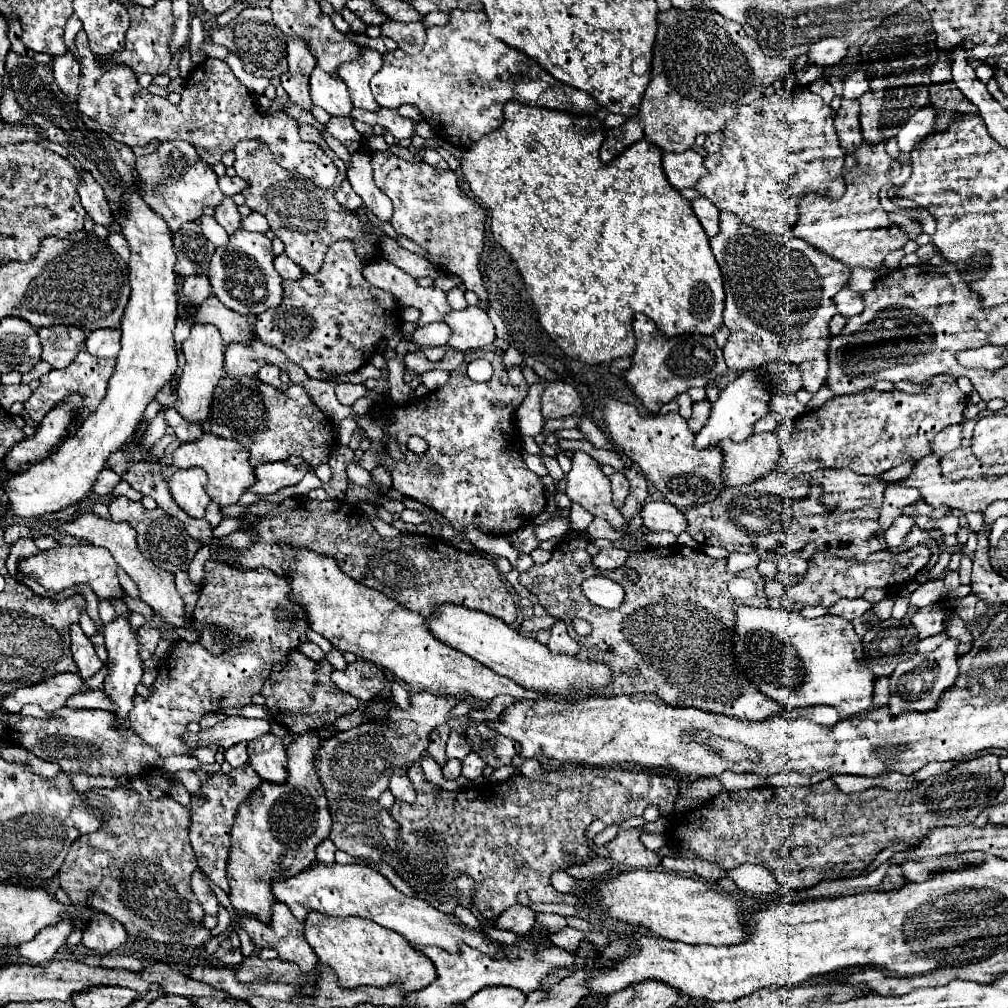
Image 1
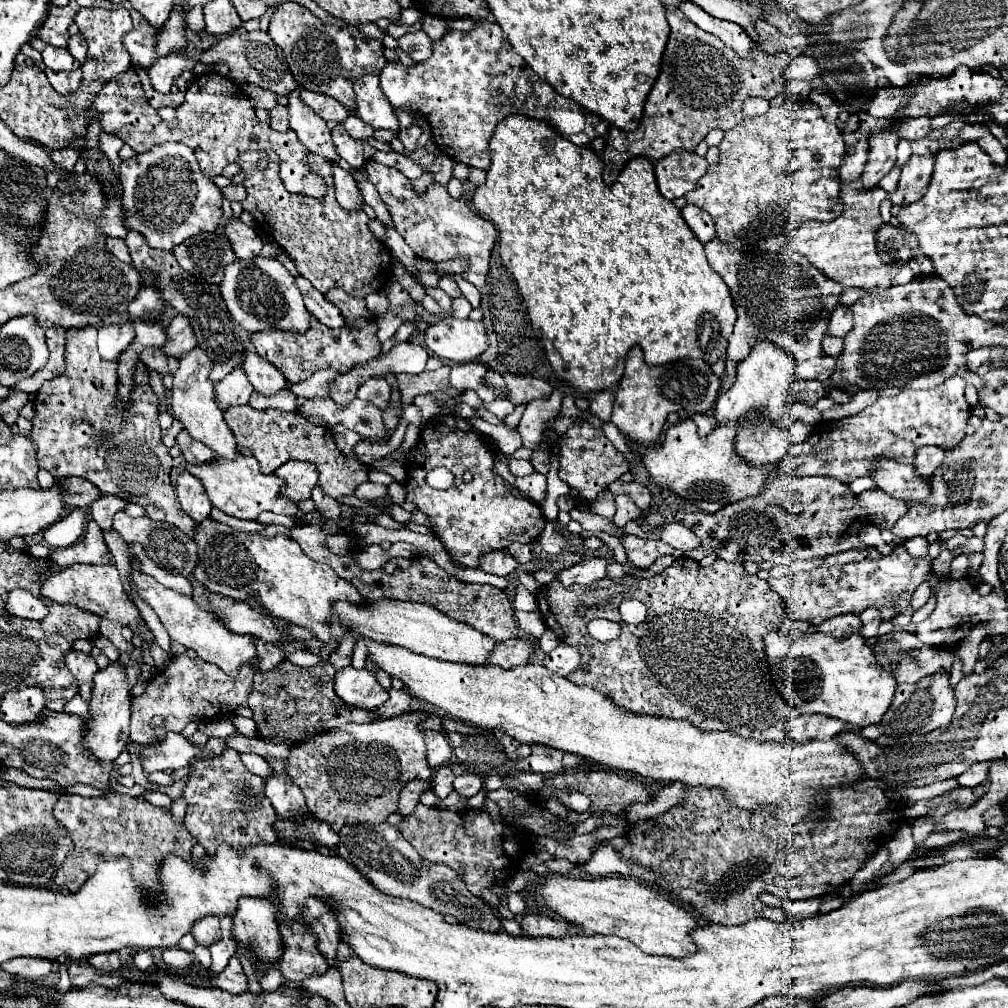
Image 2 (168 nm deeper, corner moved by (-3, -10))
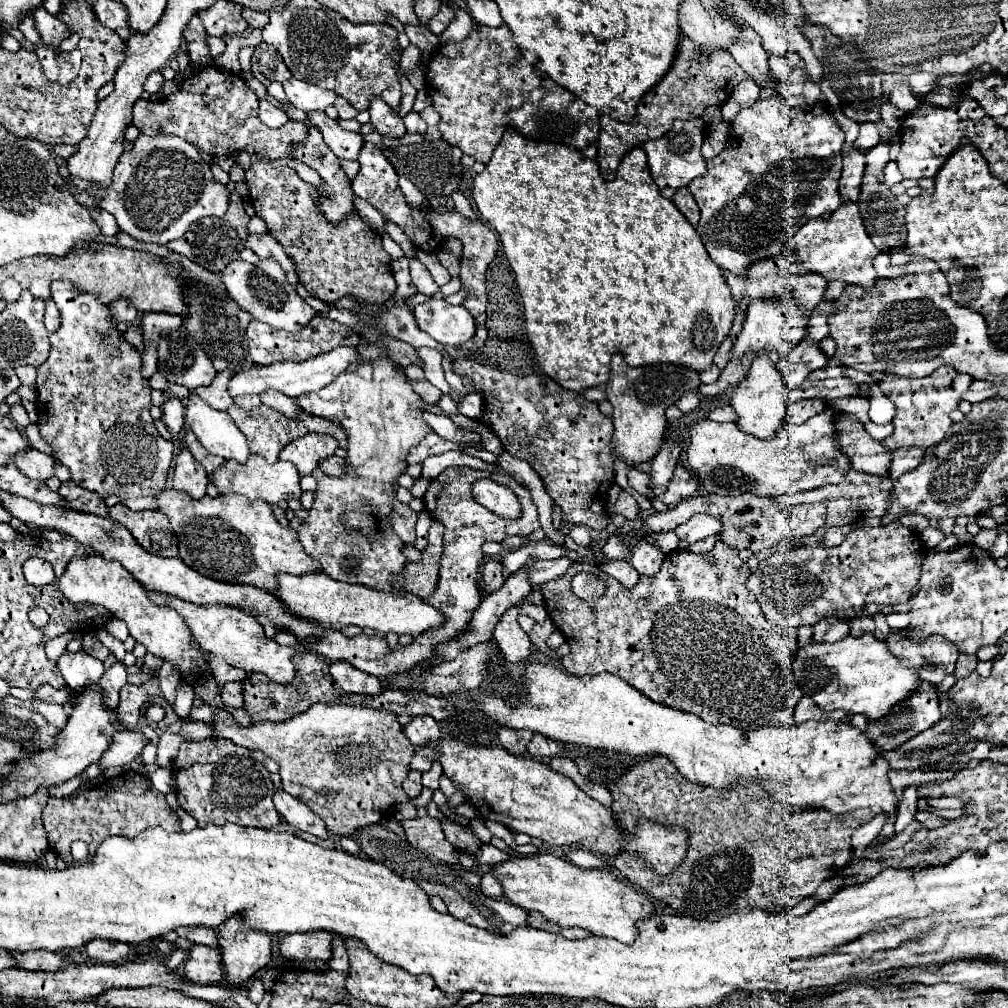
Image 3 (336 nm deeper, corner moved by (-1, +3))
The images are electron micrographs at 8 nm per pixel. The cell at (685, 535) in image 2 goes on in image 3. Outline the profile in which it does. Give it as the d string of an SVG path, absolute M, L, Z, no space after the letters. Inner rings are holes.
M696 514L696 516L692 516L686 524L676 526L676 528L674 528L674 534L676 534L680 540L684 540L684 542L694 544L694 542L698 542L698 540L702 540L702 538L716 536L720 530L722 530L722 526L720 526L720 522L718 522L716 518L712 518L712 516L708 516L708 514Z

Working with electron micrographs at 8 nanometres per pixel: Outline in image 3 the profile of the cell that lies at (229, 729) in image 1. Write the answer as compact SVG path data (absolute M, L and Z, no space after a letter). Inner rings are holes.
M118 730L118 732L114 732L112 746L100 758L102 770L106 770L110 766L128 766L130 762L134 762L142 754L142 750L148 742L150 740L144 736L142 730Z

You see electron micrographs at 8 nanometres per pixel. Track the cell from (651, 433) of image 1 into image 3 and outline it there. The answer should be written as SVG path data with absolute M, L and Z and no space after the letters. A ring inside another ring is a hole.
M826 406L800 426L784 424L772 440L760 440L742 432L734 422L714 422L708 418L696 420L688 426L686 462L698 476L702 490L714 494L738 496L754 492L758 496L796 494L820 488L830 482L844 480L850 462L836 450L832 442L832 410Z

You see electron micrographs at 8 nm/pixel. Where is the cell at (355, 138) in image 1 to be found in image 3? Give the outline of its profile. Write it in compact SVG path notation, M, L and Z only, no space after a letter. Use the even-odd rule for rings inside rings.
M364 144L362 152L360 152L360 176L354 178L352 182L352 190L356 196L364 198L368 204L372 204L376 210L380 210L382 214L386 214L386 218L390 218L394 224L398 224L404 234L414 242L414 246L418 250L436 250L444 238L458 238L464 244L464 254L462 254L462 286L470 290L470 298L464 300L464 306L470 310L470 314L476 318L476 334L472 340L468 340L462 348L466 350L476 350L480 346L484 346L488 342L488 328L486 328L486 308L488 308L488 300L484 300L484 288L486 288L486 268L488 264L494 260L496 250L498 250L498 240L496 234L490 230L490 226L482 220L470 220L462 214L458 214L454 208L448 210L422 210L422 208L412 208L406 200L404 194L398 186L398 174L392 168L390 160L380 152L378 146L374 144Z

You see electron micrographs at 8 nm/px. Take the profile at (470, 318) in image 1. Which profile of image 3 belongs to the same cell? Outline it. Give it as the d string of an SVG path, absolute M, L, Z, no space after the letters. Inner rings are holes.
M430 298L426 304L420 304L414 308L414 316L416 316L416 322L418 326L428 332L434 340L442 342L444 346L462 346L466 344L474 332L476 332L476 322L472 320L472 314L464 308L464 306L450 306L446 304L444 300L436 300L436 298Z

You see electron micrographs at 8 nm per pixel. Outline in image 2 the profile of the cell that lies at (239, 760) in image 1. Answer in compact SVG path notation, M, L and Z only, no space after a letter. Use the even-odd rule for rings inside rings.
M242 753L242 763L256 775L268 777L268 773L272 773L272 767L266 763L266 759L262 759L260 755L252 755L252 753Z

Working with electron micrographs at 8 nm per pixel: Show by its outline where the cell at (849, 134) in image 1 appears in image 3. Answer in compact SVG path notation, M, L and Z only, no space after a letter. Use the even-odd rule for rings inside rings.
M850 150L842 154L844 168L840 176L840 194L842 200L858 200L860 194L860 182L862 182L862 172L864 172L864 154L860 150Z

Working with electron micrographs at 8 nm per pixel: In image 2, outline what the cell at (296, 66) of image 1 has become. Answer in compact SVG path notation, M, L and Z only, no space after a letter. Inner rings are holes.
M296 89L290 95L290 105L288 105L290 129L296 131L298 139L312 153L316 153L328 161L338 161L340 155L336 153L336 147L332 143L332 135L330 135L326 121L314 113L310 113L310 109L306 109L306 105L302 105L302 101L298 101L298 93L300 93L300 89Z

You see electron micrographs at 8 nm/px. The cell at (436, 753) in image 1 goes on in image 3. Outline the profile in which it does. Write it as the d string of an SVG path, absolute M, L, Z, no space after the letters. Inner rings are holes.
M416 716L408 726L404 726L404 732L414 746L426 746L428 742L438 742L442 738L438 722L430 716Z

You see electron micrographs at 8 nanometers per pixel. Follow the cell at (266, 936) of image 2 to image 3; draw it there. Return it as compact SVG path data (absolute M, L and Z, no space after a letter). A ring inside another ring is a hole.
M232 916L218 928L218 944L222 950L224 972L234 986L248 984L248 980L270 962L272 940L270 934L258 930L242 930L244 920Z

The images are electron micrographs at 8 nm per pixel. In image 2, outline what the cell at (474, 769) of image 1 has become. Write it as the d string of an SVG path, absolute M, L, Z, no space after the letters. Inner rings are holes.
M472 773L458 775L452 785L454 785L454 791L456 791L462 799L470 799L470 797L474 797L474 795L482 789L480 777L476 777L476 775L472 775Z

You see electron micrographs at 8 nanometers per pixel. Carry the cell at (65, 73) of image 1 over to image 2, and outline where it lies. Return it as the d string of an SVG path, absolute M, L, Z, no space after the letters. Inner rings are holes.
M34 37L30 39L30 45L42 53L42 59L44 59L44 65L54 69L54 71L74 71L80 67L80 63L66 51L66 49L58 49L58 47L52 47L52 45L46 45L42 39Z

